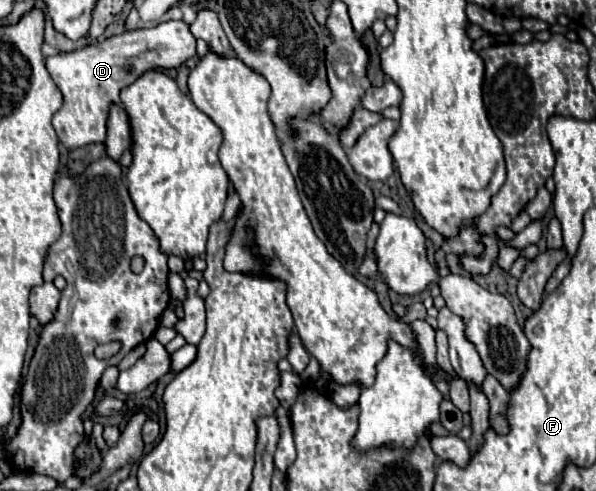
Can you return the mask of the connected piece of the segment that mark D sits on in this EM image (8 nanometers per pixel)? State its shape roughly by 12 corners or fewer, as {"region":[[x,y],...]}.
{"region":[[166,21],[46,59],[66,149],[102,143],[118,93],[196,55]]}

